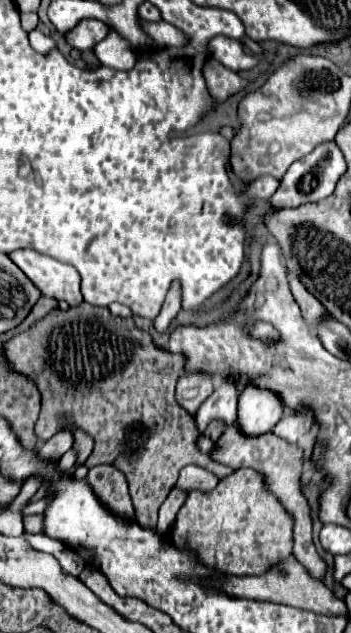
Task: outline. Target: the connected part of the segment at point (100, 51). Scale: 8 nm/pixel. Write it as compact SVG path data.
M111 30L105 40L93 46L93 54L103 66L111 66L117 70L127 70L135 64L135 54L131 46L115 30Z

